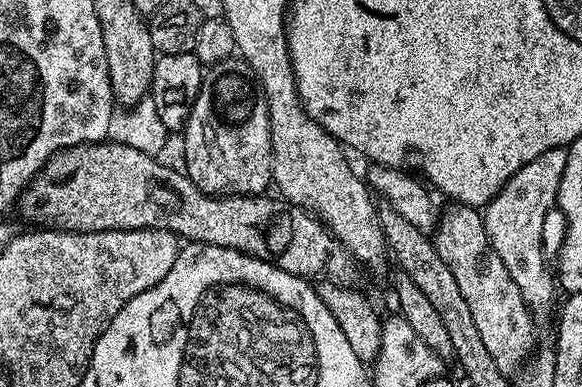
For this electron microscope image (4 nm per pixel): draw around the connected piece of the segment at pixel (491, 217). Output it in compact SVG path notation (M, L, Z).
M549 149L544 151L544 155L536 155L532 163L520 167L516 175L504 183L501 191L495 195L484 207L484 220L486 223L486 234L504 267L508 267L508 275L512 275L512 283L520 287L527 305L535 314L541 315L546 308L554 301L554 289L556 290L556 281L546 270L546 257L542 254L542 232L546 229L546 216L549 215L550 209L555 208L558 200L558 191L560 189L560 179L564 177L564 163L566 162L566 149Z

